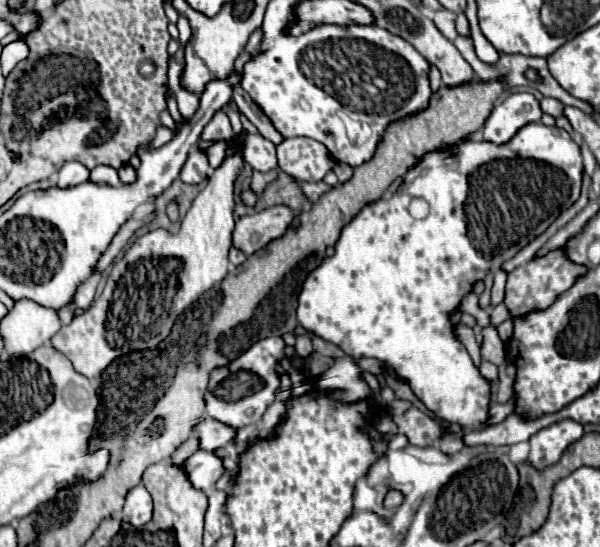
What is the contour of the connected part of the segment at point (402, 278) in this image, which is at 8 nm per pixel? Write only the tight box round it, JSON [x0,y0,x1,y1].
[297,122,583,430]

